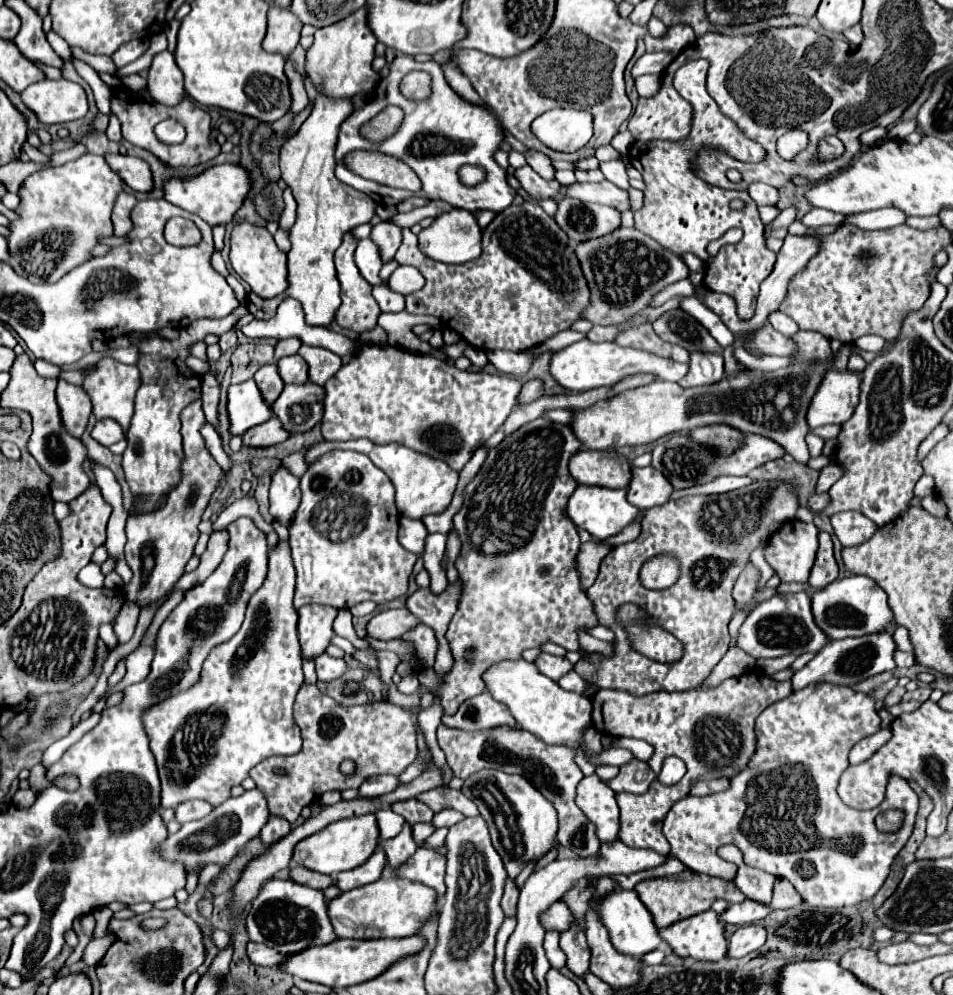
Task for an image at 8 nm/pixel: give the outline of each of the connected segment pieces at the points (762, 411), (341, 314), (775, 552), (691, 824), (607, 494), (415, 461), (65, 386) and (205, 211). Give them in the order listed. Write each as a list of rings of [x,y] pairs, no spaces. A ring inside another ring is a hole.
[[[800,331],[796,337],[792,337],[798,345],[800,345],[800,353],[796,353],[796,359],[802,359],[804,363],[796,363],[788,369],[778,369],[778,371],[758,371],[758,375],[754,373],[744,373],[740,377],[734,379],[724,379],[720,381],[720,385],[706,385],[704,389],[682,389],[678,383],[668,383],[668,381],[654,381],[650,385],[638,387],[638,389],[628,389],[624,393],[618,393],[616,397],[608,399],[608,401],[600,401],[594,403],[592,407],[586,409],[574,409],[572,413],[572,423],[570,429],[574,431],[574,435],[580,439],[584,449],[614,449],[614,447],[622,447],[622,445],[646,445],[652,443],[668,433],[676,433],[676,431],[692,431],[700,425],[712,425],[712,423],[726,423],[732,425],[740,431],[746,433],[758,433],[764,435],[776,443],[780,443],[786,453],[790,453],[792,457],[796,457],[798,463],[808,463],[810,455],[808,455],[808,447],[804,443],[804,437],[808,433],[808,425],[806,425],[806,409],[808,409],[808,401],[812,399],[812,393],[818,389],[826,367],[824,365],[810,365],[812,361],[818,359],[830,359],[834,353],[830,351],[830,341],[814,331]]]
[[[352,233],[344,235],[342,245],[336,251],[336,271],[338,271],[338,279],[342,285],[342,305],[336,313],[336,323],[342,329],[354,331],[354,333],[364,333],[364,331],[372,331],[378,325],[378,317],[380,317],[380,307],[376,303],[376,299],[372,297],[372,285],[368,285],[368,281],[364,281],[364,277],[360,275],[356,263],[354,263],[354,249],[356,249],[356,241],[352,237]]]
[[[790,519],[770,535],[764,557],[768,565],[778,573],[782,583],[804,583],[808,581],[810,569],[814,565],[816,549],[818,527],[814,523]]]
[[[834,683],[808,685],[800,691],[794,691],[790,697],[770,705],[756,719],[758,749],[752,757],[752,765],[748,765],[748,769],[740,771],[730,781],[730,789],[708,797],[688,795],[672,805],[664,819],[664,835],[672,845],[670,855],[680,859],[694,873],[706,873],[730,881],[736,877],[738,867],[724,861],[718,855],[718,847],[736,845],[742,851],[746,865],[788,879],[800,893],[802,901],[806,901],[808,905],[838,909],[872,899],[884,885],[894,857],[906,845],[914,829],[918,811],[918,795],[912,791],[908,781],[896,775],[888,777],[884,803],[870,811],[850,809],[840,801],[836,793],[840,775],[848,767],[850,749],[860,739],[880,731],[880,725],[882,719],[878,715],[874,697]],[[888,809],[904,811],[904,823],[894,833],[882,833],[876,829],[874,823],[876,815]]]
[[[578,485],[568,501],[568,515],[570,519],[586,529],[594,539],[608,539],[620,533],[628,523],[634,521],[638,515],[638,507],[626,501],[626,489],[608,489],[598,485]]]
[[[356,439],[356,441],[322,441],[322,443],[316,443],[306,451],[306,463],[310,465],[320,455],[334,451],[334,449],[352,449],[352,451],[368,455],[372,459],[372,463],[390,477],[390,481],[396,489],[396,507],[398,507],[400,515],[422,521],[426,515],[444,513],[448,509],[448,505],[452,503],[458,475],[448,465],[444,465],[444,461],[424,457],[422,453],[416,453],[404,445],[396,445],[396,443],[376,445],[368,439]]]
[[[58,381],[56,401],[60,407],[60,419],[64,431],[72,437],[80,437],[92,413],[92,403],[88,393],[78,385],[72,385],[68,381]]]
[[[224,163],[224,165],[210,167],[208,171],[196,175],[196,177],[170,179],[164,185],[164,189],[166,189],[166,201],[202,217],[208,225],[214,227],[214,225],[226,225],[232,221],[232,215],[242,207],[244,199],[252,191],[252,177],[250,177],[248,169],[244,169],[240,165]]]

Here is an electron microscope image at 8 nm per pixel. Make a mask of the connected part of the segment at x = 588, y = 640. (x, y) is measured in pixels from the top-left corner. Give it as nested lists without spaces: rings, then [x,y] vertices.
[[[580,631],[578,636],[580,647],[582,647],[584,651],[588,651],[590,653],[599,652],[602,653],[602,655],[606,655],[606,657],[610,657],[610,655],[614,653],[614,647],[612,647],[608,641],[601,641],[600,639],[596,639],[584,631]]]

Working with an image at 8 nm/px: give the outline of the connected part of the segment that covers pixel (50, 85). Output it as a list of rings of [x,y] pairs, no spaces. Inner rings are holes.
[[[46,79],[44,83],[40,81],[36,85],[30,85],[28,89],[24,89],[22,99],[20,95],[20,101],[22,103],[16,108],[25,117],[34,111],[42,125],[68,123],[74,119],[82,119],[88,113],[84,89],[68,79]]]

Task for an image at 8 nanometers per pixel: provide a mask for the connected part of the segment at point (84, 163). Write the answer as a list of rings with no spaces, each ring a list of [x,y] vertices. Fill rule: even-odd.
[[[82,155],[76,161],[70,161],[60,167],[44,167],[32,173],[20,187],[20,207],[16,213],[20,215],[18,221],[10,225],[10,265],[22,277],[28,277],[32,283],[56,283],[64,273],[78,267],[80,263],[90,259],[92,247],[98,243],[98,237],[112,235],[112,221],[110,213],[114,207],[116,195],[122,191],[118,175],[106,165],[104,157],[98,155]]]

